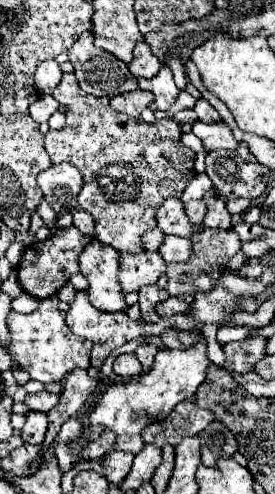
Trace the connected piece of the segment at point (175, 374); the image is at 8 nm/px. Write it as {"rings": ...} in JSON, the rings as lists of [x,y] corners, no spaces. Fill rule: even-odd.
{"rings":[[[200,341],[196,347],[192,347],[188,351],[160,351],[156,355],[156,363],[154,363],[150,373],[140,375],[140,379],[136,379],[136,381],[132,379],[132,381],[112,385],[106,391],[106,395],[100,399],[100,403],[96,405],[96,409],[90,415],[90,431],[92,433],[88,437],[96,439],[98,433],[104,431],[104,427],[110,427],[118,435],[114,449],[122,449],[122,451],[128,451],[132,455],[140,453],[144,447],[140,431],[150,421],[148,421],[148,417],[134,419],[134,415],[148,413],[152,417],[166,419],[180,401],[188,401],[196,393],[200,383],[206,379],[208,365],[210,365],[210,361],[206,357],[206,343],[204,341]]]}

